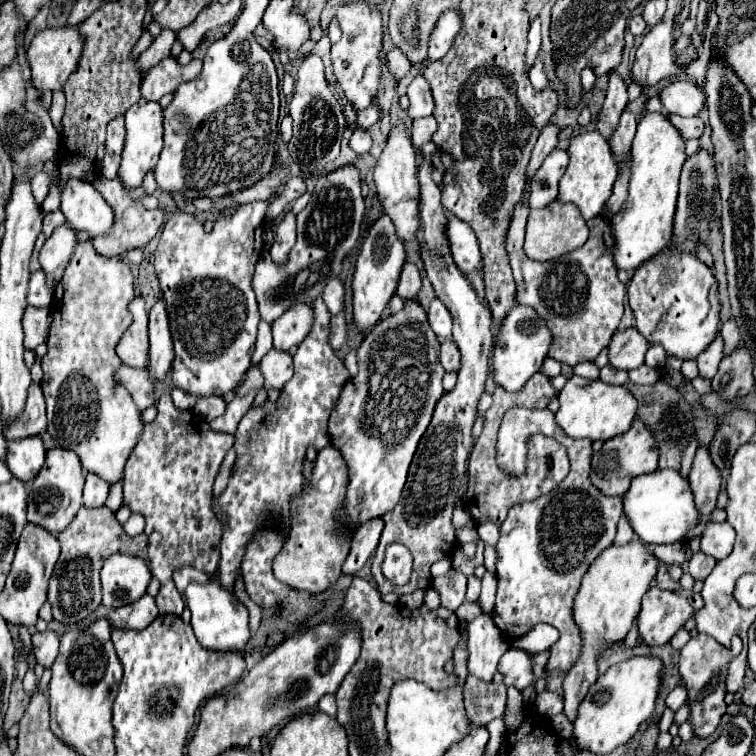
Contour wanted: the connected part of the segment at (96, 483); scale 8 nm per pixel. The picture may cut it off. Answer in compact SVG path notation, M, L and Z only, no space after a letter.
M90 473L86 477L86 485L84 485L84 507L92 507L92 509L102 507L108 497L108 489L110 489L110 485L104 479Z

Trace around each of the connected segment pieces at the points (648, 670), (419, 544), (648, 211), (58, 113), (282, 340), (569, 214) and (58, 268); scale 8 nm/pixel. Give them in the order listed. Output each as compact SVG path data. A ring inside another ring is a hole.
M632 657L612 665L604 675L600 675L578 707L574 721L574 739L578 749L590 751L594 755L606 755L628 743L638 731L638 725L644 719L650 719L654 713L660 675L662 661L654 657Z
M422 163L418 171L418 181L420 181L420 233L418 233L418 243L420 243L420 255L426 265L428 279L432 281L432 287L436 291L436 297L448 307L452 321L454 321L454 331L452 339L460 349L460 371L458 371L458 383L450 393L444 393L442 399L436 405L436 413L430 421L430 427L426 429L424 437L420 439L416 457L410 465L408 481L404 487L404 493L398 501L398 505L388 511L384 519L384 531L372 561L372 575L376 581L376 589L386 595L386 593L396 593L396 595L406 595L414 593L416 589L428 589L430 587L430 565L436 563L438 559L450 557L452 551L456 549L456 535L452 527L452 511L456 507L456 491L458 487L466 481L466 461L468 453L474 445L474 439L470 435L472 423L476 419L476 407L478 399L484 393L484 383L488 377L488 359L492 355L492 317L490 311L478 301L474 289L466 281L466 277L456 269L452 261L452 253L448 249L448 239L444 237L444 217L446 211L440 205L442 189L432 181L432 165ZM422 455L426 457L426 467L422 467ZM390 543L402 543L410 549L414 557L414 567L412 567L412 577L406 585L398 587L386 581L382 575L382 559L384 559L384 549Z
M648 113L640 119L636 137L632 143L632 165L628 181L628 197L622 203L620 213L610 219L614 235L614 265L616 269L634 271L648 257L666 249L672 239L676 199L678 199L678 181L680 171L686 161L684 139L676 133L676 127L668 121L666 115Z
M54 91L52 95L52 105L50 105L50 119L58 133L62 133L62 117L64 117L64 93Z
M294 305L286 315L282 315L272 323L274 349L292 353L300 345L300 341L304 341L310 327L312 327L312 307Z
M552 201L552 205L548 205L548 209L532 209L530 211L530 219L528 219L528 227L526 227L524 253L532 261L544 263L544 261L556 259L560 255L566 255L568 251L574 251L576 247L584 245L586 239L588 239L588 227L586 227L584 217L576 209L576 205Z
M68 225L56 227L52 237L44 243L44 247L40 251L40 265L46 273L46 281L52 291L60 283L64 267L68 263L68 257L72 255L72 249L76 247L76 243L78 243L76 233Z

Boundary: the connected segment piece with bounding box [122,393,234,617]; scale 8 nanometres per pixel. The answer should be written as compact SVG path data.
M170 393L158 399L156 409L156 419L144 425L144 433L128 459L122 501L132 513L140 513L146 519L150 571L162 583L156 595L158 611L180 617L184 601L172 581L172 571L180 565L192 565L214 575L218 569L222 525L212 511L212 485L226 453L234 445L234 435L212 431L192 411L176 409Z

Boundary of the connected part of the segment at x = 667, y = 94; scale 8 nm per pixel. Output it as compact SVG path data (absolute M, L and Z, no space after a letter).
M676 81L658 93L664 113L694 117L704 107L704 93L692 81Z

